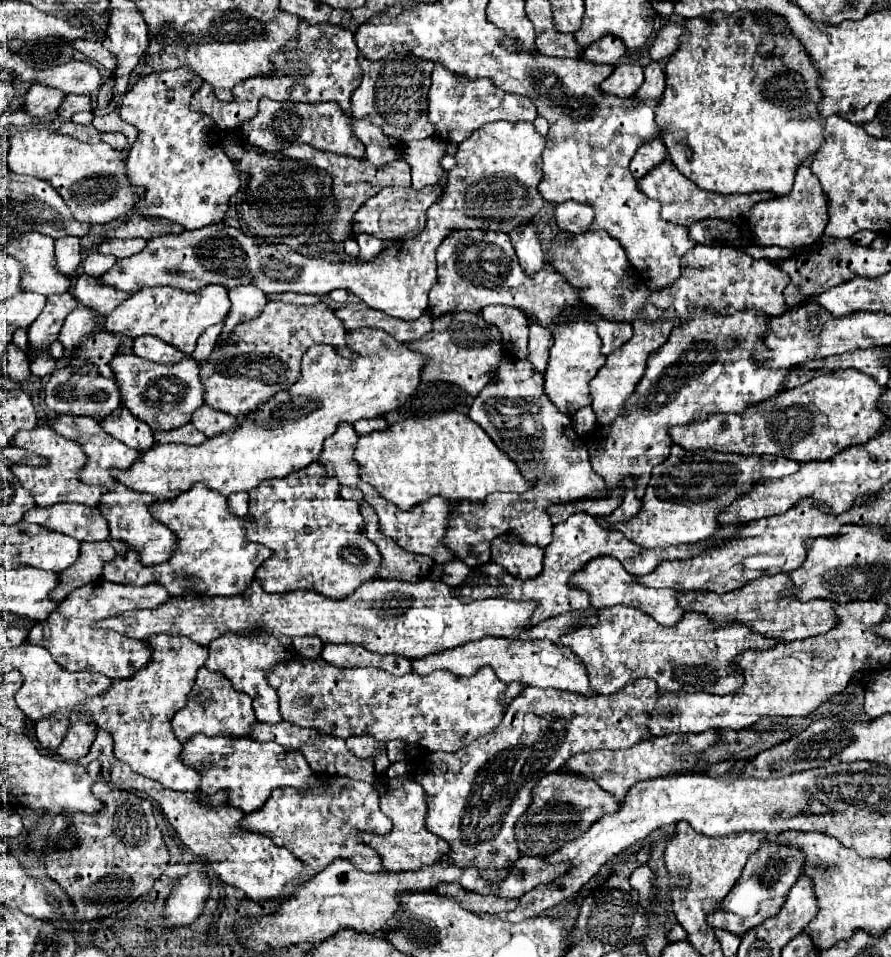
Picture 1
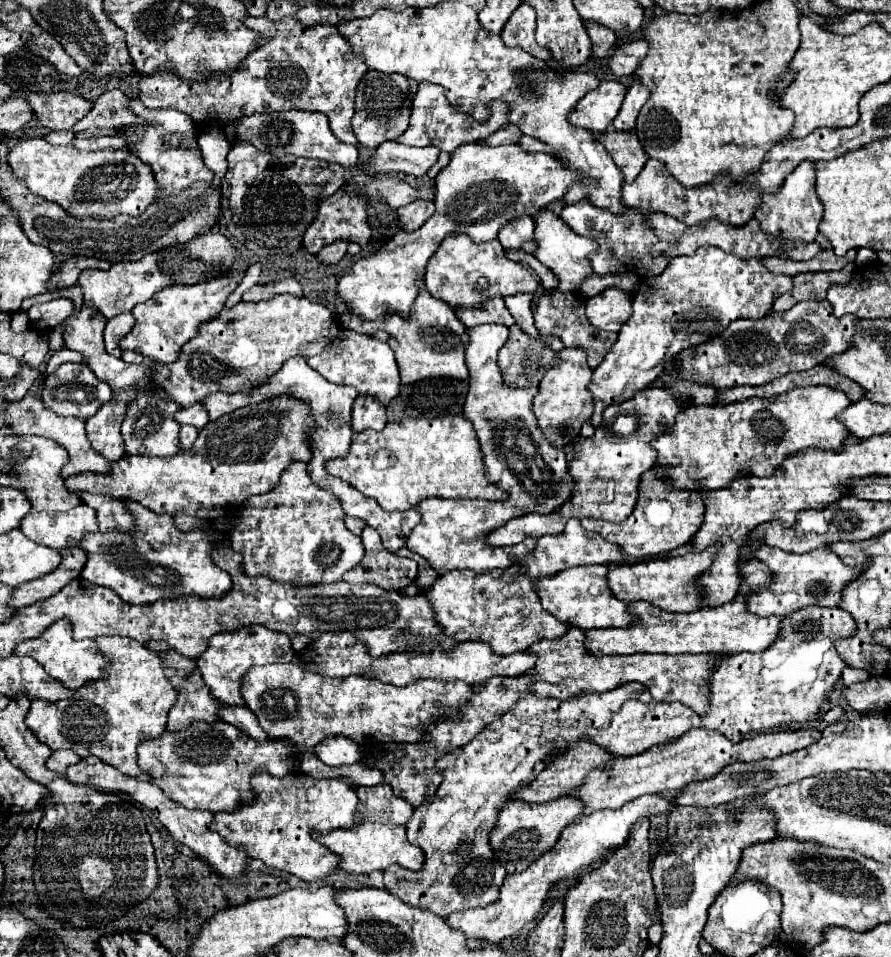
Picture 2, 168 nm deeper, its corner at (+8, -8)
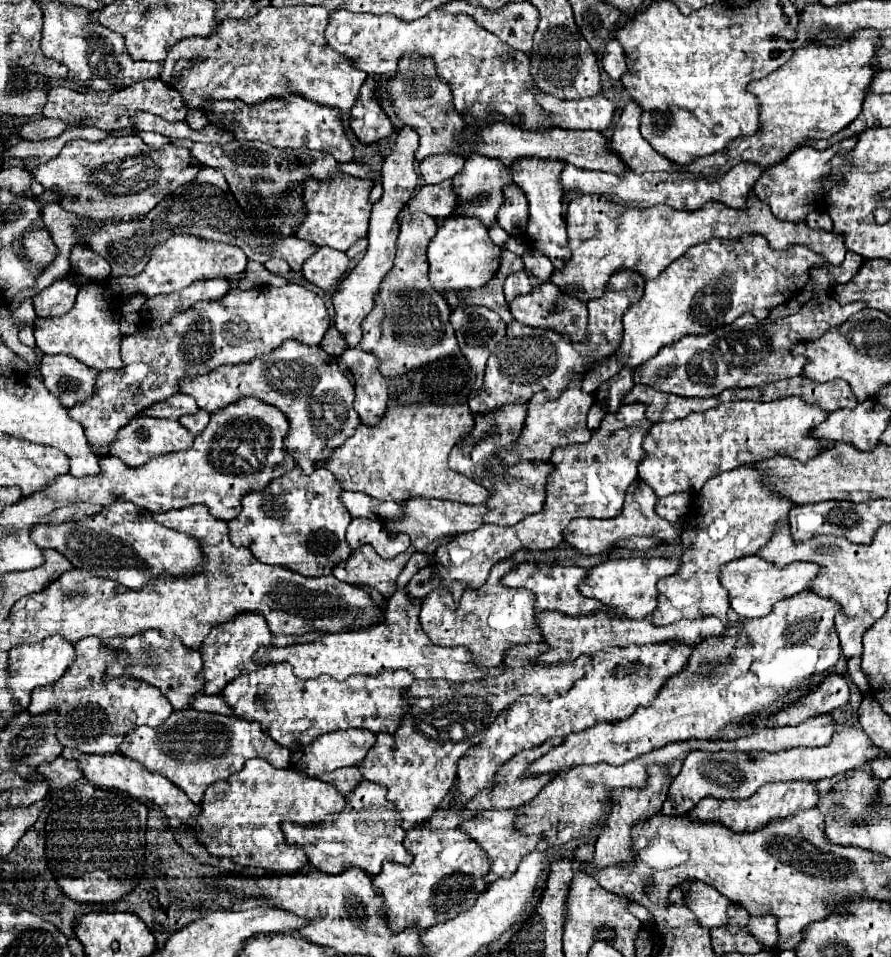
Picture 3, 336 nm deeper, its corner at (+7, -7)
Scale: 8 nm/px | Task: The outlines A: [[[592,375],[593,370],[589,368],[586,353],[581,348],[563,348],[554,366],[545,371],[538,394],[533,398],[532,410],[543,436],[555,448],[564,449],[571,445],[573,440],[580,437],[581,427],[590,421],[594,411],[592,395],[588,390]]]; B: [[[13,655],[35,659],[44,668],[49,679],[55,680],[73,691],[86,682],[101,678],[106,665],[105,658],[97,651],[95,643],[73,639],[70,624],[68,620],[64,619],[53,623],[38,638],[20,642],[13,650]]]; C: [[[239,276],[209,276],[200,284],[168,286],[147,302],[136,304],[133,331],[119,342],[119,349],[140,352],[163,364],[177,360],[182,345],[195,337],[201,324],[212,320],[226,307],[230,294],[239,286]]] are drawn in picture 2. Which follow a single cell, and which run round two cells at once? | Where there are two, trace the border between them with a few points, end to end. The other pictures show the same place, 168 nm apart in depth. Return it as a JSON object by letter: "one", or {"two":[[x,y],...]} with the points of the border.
{"A":"one","B":"one","C":"one"}

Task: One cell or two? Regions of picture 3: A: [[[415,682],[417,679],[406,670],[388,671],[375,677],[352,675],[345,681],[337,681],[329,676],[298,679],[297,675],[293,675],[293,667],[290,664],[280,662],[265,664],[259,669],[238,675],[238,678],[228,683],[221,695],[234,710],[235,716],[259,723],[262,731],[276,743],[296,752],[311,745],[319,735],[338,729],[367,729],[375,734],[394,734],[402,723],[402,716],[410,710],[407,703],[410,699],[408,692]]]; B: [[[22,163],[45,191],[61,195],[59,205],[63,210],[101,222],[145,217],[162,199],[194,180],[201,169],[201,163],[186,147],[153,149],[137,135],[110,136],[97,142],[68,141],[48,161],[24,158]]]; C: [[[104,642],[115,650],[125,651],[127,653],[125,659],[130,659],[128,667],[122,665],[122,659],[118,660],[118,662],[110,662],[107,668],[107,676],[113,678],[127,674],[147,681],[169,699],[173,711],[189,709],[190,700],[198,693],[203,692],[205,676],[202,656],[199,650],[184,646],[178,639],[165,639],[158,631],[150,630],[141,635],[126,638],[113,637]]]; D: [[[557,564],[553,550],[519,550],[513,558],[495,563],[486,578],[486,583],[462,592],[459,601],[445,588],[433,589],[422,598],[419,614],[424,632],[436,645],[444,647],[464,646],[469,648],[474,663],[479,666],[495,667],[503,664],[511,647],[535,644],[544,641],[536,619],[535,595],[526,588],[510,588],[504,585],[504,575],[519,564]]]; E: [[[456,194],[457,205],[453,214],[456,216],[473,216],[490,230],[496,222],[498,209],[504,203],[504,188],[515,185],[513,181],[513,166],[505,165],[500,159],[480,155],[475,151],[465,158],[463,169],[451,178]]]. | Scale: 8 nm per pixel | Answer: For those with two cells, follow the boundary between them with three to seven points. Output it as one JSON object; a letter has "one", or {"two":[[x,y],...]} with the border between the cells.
{"A":"one","B":"one","C":"one","D":"one","E":"one"}

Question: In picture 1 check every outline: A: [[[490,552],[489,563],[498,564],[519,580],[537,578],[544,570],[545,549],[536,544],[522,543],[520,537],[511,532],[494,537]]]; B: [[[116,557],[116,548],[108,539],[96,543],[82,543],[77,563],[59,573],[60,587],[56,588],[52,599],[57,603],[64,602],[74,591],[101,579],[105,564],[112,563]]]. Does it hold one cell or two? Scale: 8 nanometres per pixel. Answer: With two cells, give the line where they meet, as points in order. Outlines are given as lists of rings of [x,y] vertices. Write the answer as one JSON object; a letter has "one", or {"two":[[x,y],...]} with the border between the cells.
{"A":"one","B":"one"}

